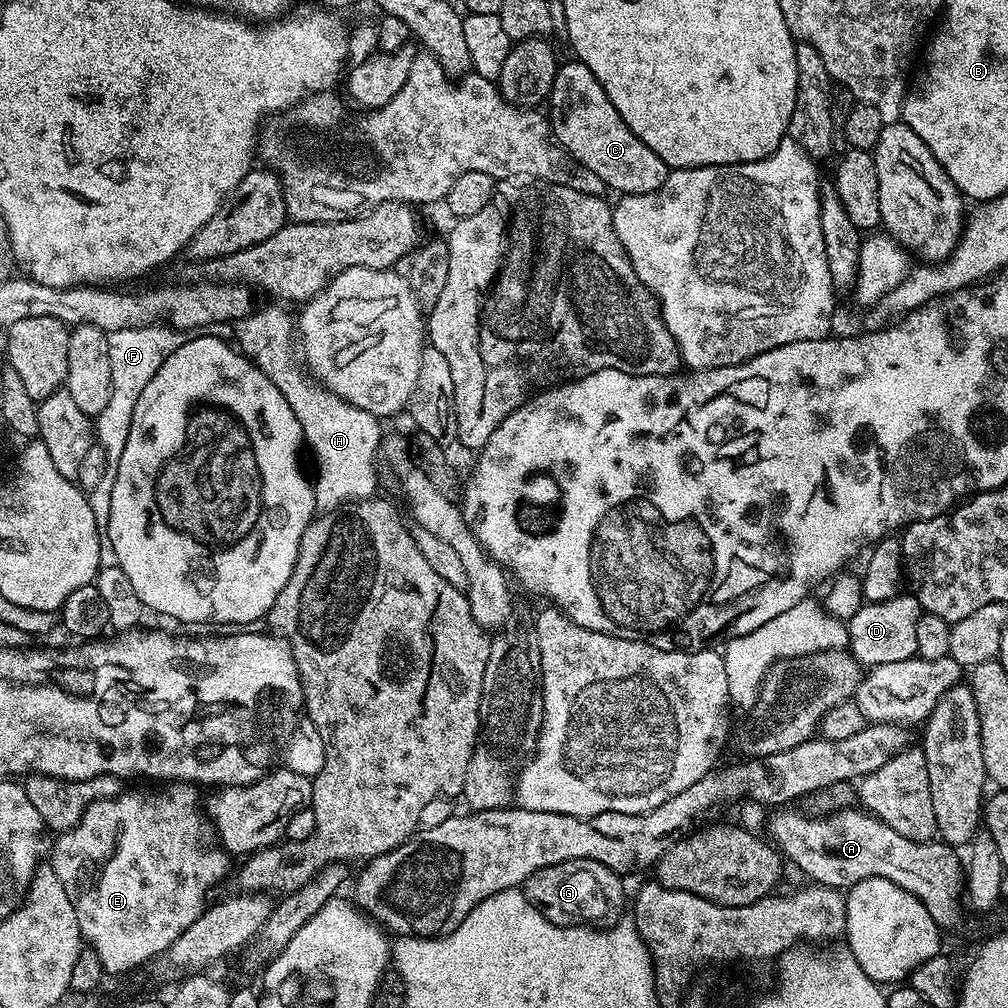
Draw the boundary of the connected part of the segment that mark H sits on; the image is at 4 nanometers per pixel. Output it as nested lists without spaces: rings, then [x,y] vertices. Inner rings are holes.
[[[257,307],[249,316],[235,321],[236,340],[239,351],[248,359],[253,360],[282,390],[282,398],[290,402],[290,410],[294,410],[294,418],[298,418],[298,426],[302,426],[305,445],[312,447],[312,456],[316,459],[316,476],[314,472],[314,487],[316,490],[316,507],[321,513],[335,513],[337,508],[353,500],[366,500],[377,495],[376,492],[376,464],[380,451],[382,431],[381,421],[374,414],[354,406],[325,388],[315,376],[306,371],[301,357],[298,355],[298,328],[294,323],[294,316],[283,312],[280,308]]]

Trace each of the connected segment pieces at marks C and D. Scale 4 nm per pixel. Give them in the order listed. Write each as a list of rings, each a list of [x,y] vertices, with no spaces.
[[[569,58],[556,70],[554,86],[546,101],[546,115],[552,125],[556,141],[564,146],[568,155],[587,172],[598,174],[602,182],[616,194],[637,196],[650,194],[666,182],[668,164],[622,122],[622,114],[614,110],[614,102],[602,90],[598,78],[590,74],[590,66]]]
[[[899,594],[888,601],[864,602],[846,625],[849,632],[847,651],[865,669],[882,666],[886,662],[906,662],[917,655],[918,641],[915,637],[922,609],[915,596]]]

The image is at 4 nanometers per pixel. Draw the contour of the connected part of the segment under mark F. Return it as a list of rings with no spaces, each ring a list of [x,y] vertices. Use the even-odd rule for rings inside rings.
[[[163,323],[108,333],[110,402],[106,402],[106,410],[94,418],[94,440],[103,448],[109,466],[116,465],[122,458],[122,450],[126,450],[126,438],[130,438],[130,422],[134,418],[134,406],[138,406],[138,394],[142,394],[146,382],[158,374],[158,366],[162,366],[162,362],[166,362],[166,358],[170,358],[181,343],[181,333]]]

